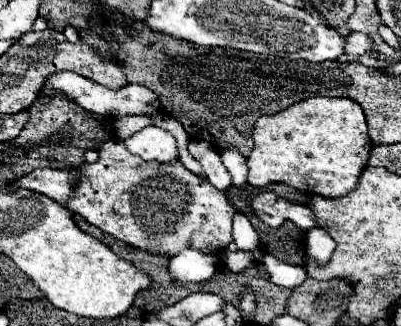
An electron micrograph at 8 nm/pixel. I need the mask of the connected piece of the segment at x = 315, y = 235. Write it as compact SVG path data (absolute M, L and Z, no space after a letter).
M310 229L308 231L308 239L306 239L306 249L308 253L318 261L318 263L326 263L329 261L334 249L336 248L336 243L330 235L326 235L326 231L320 231L320 229Z

